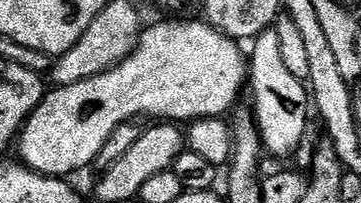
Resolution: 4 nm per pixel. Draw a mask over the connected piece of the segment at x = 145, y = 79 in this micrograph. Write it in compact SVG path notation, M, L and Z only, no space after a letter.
M171 20L168 24L155 24L144 27L139 34L139 41L133 50L133 54L129 54L118 64L115 68L110 68L107 72L97 74L93 78L89 78L85 82L77 82L70 84L64 88L56 87L55 92L48 91L43 97L43 101L37 106L37 110L33 110L31 117L27 119L27 123L23 125L21 135L17 140L17 149L19 148L18 159L26 164L28 168L35 172L40 172L46 176L61 176L64 178L70 177L70 172L79 172L82 168L87 168L90 164L94 165L99 159L99 151L101 146L105 146L105 142L109 142L109 134L113 134L113 130L117 130L117 126L126 124L128 122L138 121L138 116L155 116L151 118L158 118L163 122L190 122L193 120L200 120L201 118L209 118L210 116L217 116L220 118L226 117L227 111L235 104L235 99L239 96L239 91L244 91L245 85L249 80L249 64L245 59L245 52L243 52L238 43L232 40L230 36L224 36L222 32L217 31L206 22L191 20Z

